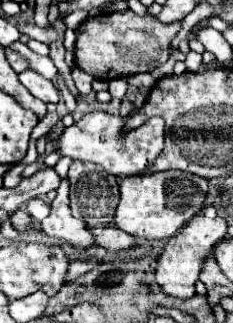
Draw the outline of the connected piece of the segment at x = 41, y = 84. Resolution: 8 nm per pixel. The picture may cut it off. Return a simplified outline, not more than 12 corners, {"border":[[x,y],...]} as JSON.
{"border":[[35,71],[19,73],[19,81],[43,103],[59,103],[61,93]]}

